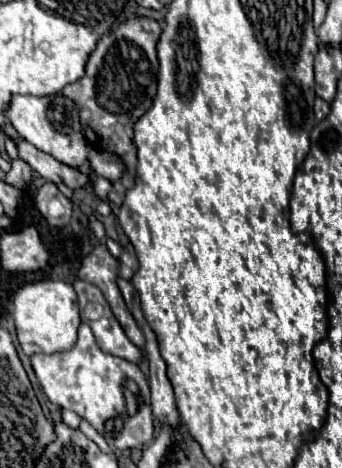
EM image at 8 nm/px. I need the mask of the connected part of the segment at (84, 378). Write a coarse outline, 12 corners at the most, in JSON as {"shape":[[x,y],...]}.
{"shape":[[87,324],[71,350],[33,354],[49,402],[109,446],[153,440],[137,364],[101,352]]}

